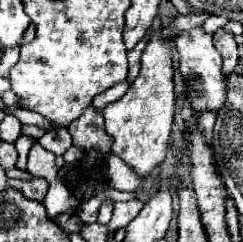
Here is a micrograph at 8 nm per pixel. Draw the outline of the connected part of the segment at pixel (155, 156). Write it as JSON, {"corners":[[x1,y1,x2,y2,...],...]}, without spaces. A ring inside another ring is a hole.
{"corners":[[168,22,154,32,150,30,148,44,140,56,138,78,130,84,128,92,120,100,108,104,102,110,106,132,114,138,112,152,142,176,146,176,150,170,154,170,154,166,158,166,164,160,170,144,170,128,174,122,176,104,174,60,170,42,172,34]]}

